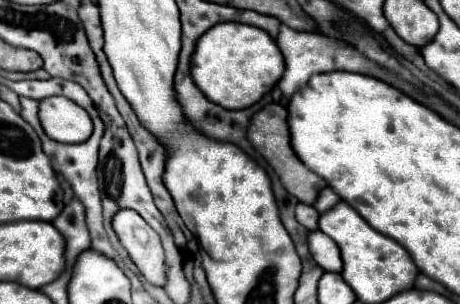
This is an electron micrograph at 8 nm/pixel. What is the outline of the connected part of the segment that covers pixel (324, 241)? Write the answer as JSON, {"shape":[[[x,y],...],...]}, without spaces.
{"shape":[[[312,231],[310,237],[308,237],[308,247],[310,247],[312,259],[324,271],[332,271],[332,273],[342,271],[340,249],[336,247],[336,243],[332,243],[332,239],[328,239],[328,235],[324,235],[322,231]]]}

